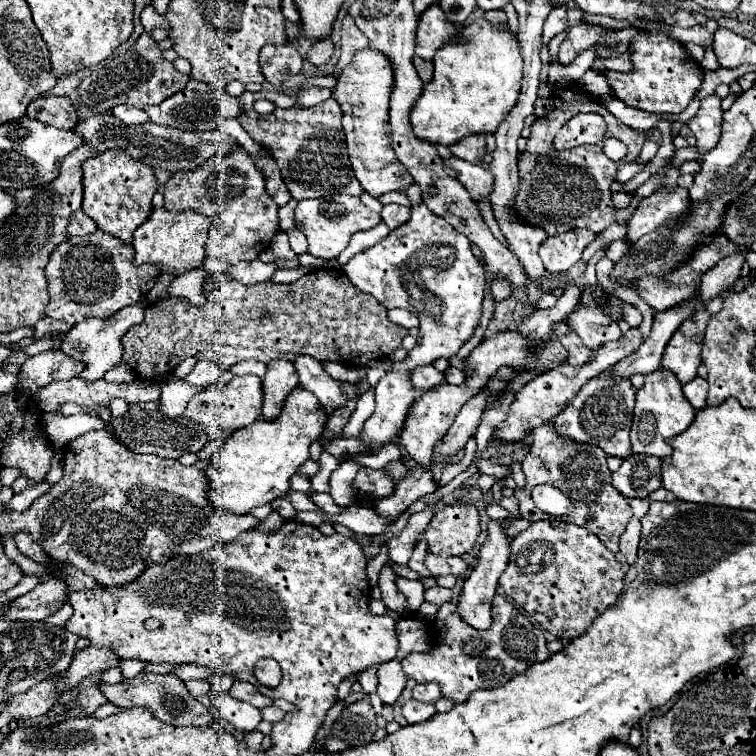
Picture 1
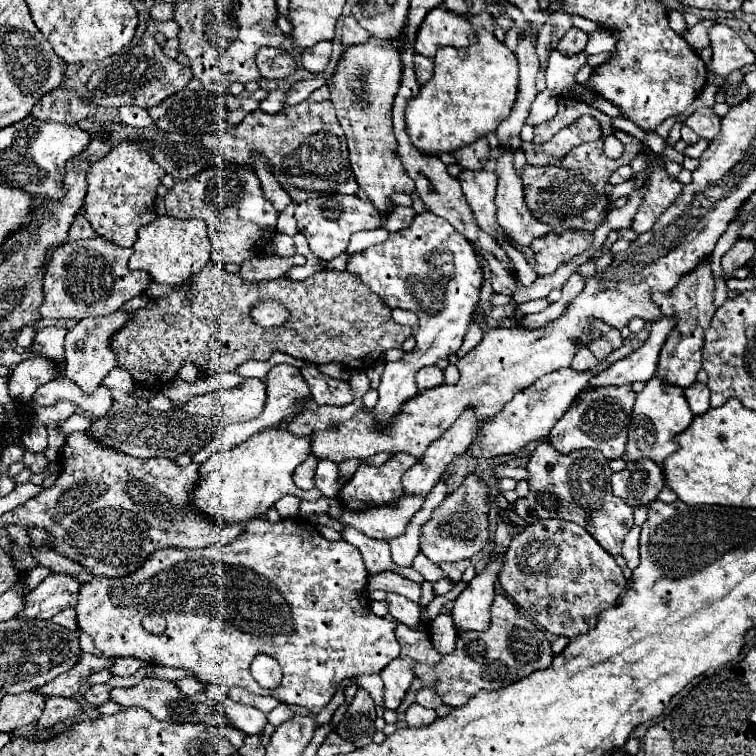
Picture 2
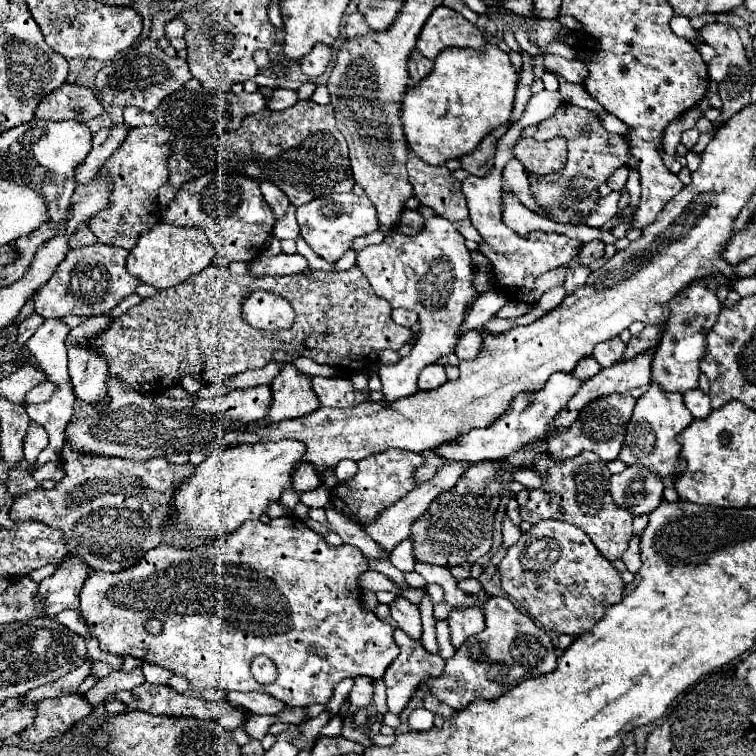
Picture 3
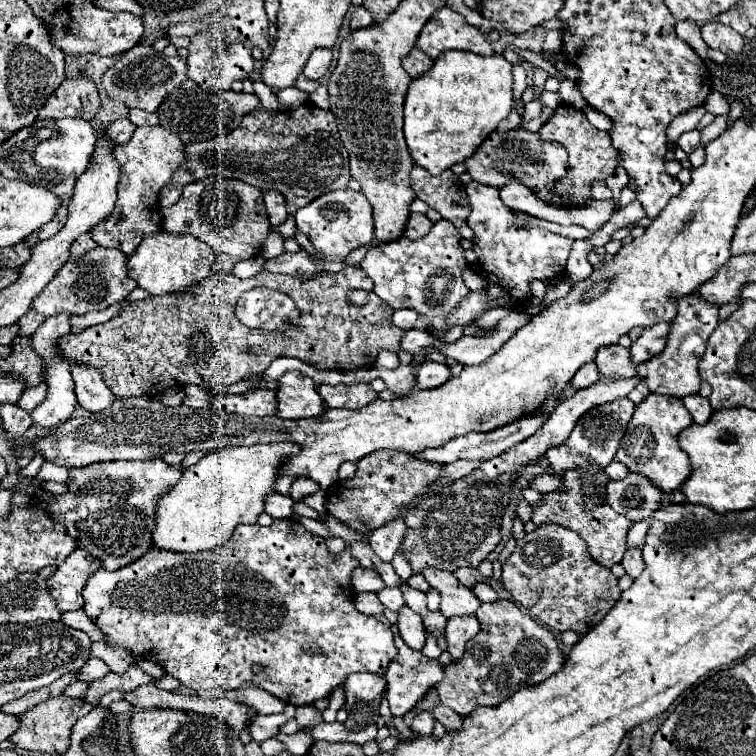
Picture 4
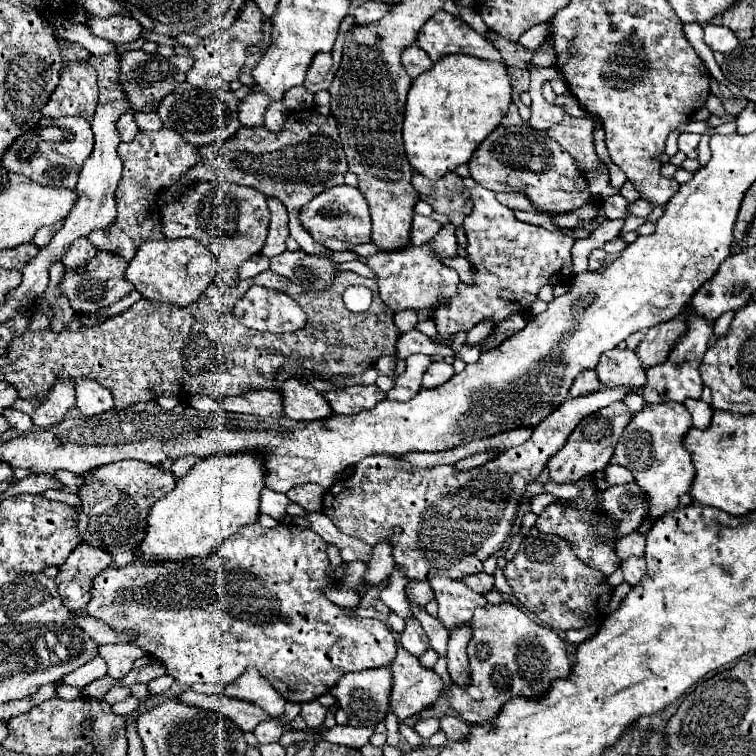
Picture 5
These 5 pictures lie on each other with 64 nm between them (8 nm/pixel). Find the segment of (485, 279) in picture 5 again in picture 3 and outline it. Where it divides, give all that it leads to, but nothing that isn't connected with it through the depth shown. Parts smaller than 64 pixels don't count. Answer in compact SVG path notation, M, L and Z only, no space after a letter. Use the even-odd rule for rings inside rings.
M492 170L492 176L468 176L466 184L462 184L462 192L468 200L470 208L470 220L472 226L482 236L482 242L478 244L478 252L488 258L490 266L496 272L494 288L498 288L504 294L516 294L516 290L524 290L524 276L540 276L544 272L550 272L558 266L568 264L582 248L582 242L572 240L562 234L554 232L530 232L526 236L520 236L512 232L504 220L502 220L502 170ZM512 292L512 293L509 293Z

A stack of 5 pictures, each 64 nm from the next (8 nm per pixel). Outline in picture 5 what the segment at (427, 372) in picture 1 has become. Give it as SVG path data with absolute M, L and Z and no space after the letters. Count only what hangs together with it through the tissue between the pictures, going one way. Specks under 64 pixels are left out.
M438 360L438 362L432 362L428 372L424 374L424 380L422 380L422 386L424 388L436 388L440 384L444 384L446 380L450 380L454 376L454 368L452 364L446 364L444 360Z

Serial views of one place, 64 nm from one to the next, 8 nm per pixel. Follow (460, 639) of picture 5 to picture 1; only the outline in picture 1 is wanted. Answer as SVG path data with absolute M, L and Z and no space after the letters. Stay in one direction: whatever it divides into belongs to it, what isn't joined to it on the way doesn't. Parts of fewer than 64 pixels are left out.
M490 522L488 530L490 530L490 536L488 536L486 544L480 548L478 566L474 568L470 578L464 582L462 592L460 592L460 600L458 600L460 618L476 630L486 630L492 624L492 616L490 616L492 598L494 598L494 592L496 592L496 586L498 586L498 578L506 570L508 554L510 554L510 540L504 536L500 522Z

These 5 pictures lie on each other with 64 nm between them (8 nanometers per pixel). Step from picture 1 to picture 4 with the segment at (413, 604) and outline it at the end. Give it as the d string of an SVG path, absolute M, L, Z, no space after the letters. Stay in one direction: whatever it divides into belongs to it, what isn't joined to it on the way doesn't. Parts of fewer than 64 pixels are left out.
M362 566L352 570L352 588L356 592L380 592L384 588L384 582L374 570L366 570Z

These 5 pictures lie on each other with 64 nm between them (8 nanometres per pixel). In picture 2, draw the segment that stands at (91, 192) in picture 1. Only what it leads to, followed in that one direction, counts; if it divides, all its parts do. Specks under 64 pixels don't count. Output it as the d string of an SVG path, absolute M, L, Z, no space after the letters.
M136 138L114 146L104 160L92 164L92 172L88 172L88 196L84 202L88 204L88 212L84 216L96 234L118 246L132 248L138 238L138 230L156 218L156 188L164 174L164 168L152 160L150 152L140 148Z

